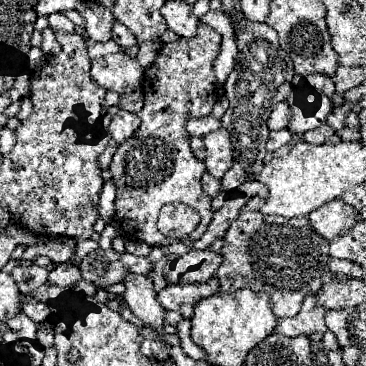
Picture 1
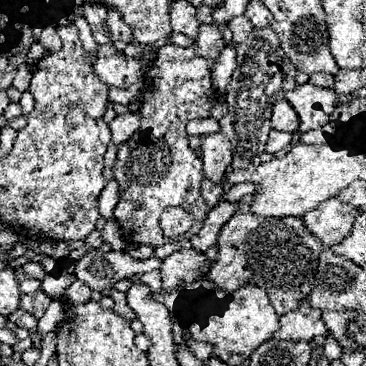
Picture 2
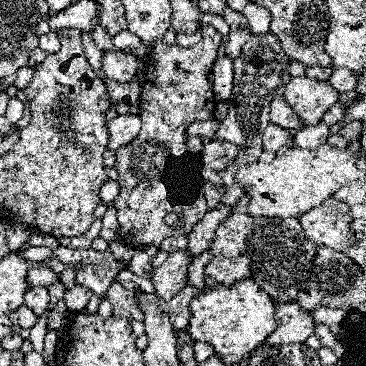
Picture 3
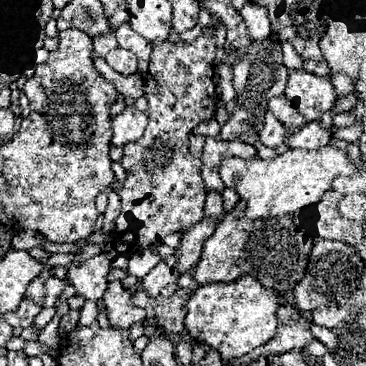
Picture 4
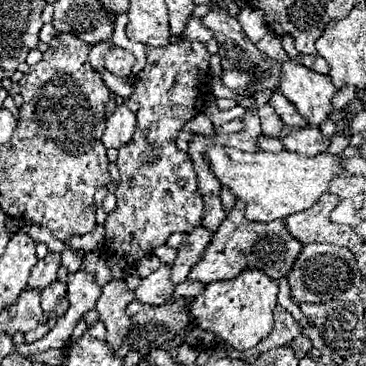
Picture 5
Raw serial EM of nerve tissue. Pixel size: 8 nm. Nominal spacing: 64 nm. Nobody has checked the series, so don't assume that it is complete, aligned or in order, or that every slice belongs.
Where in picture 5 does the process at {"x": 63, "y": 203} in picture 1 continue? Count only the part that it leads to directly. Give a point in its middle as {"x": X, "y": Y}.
{"x": 50, "y": 174}

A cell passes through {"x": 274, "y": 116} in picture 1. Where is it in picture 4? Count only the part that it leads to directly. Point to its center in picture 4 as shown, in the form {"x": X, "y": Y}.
{"x": 288, "y": 116}

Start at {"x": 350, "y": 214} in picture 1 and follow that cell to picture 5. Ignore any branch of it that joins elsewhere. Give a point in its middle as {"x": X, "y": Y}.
{"x": 313, "y": 225}

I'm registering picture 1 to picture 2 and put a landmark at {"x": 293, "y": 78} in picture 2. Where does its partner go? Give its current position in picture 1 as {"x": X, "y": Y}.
{"x": 292, "y": 76}

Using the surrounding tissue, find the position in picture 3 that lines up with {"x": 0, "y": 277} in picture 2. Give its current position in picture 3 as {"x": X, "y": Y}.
{"x": 2, "y": 276}

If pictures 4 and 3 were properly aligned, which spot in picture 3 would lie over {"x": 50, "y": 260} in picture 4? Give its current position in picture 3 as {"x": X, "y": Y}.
{"x": 48, "y": 255}

